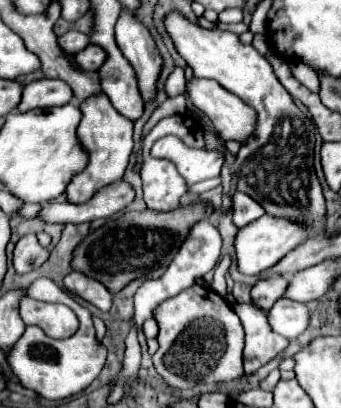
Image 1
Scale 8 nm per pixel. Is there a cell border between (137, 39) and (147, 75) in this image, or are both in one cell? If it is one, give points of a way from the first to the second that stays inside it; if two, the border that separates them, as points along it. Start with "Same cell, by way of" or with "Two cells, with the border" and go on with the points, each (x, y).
Same cell, by way of (145, 57)

